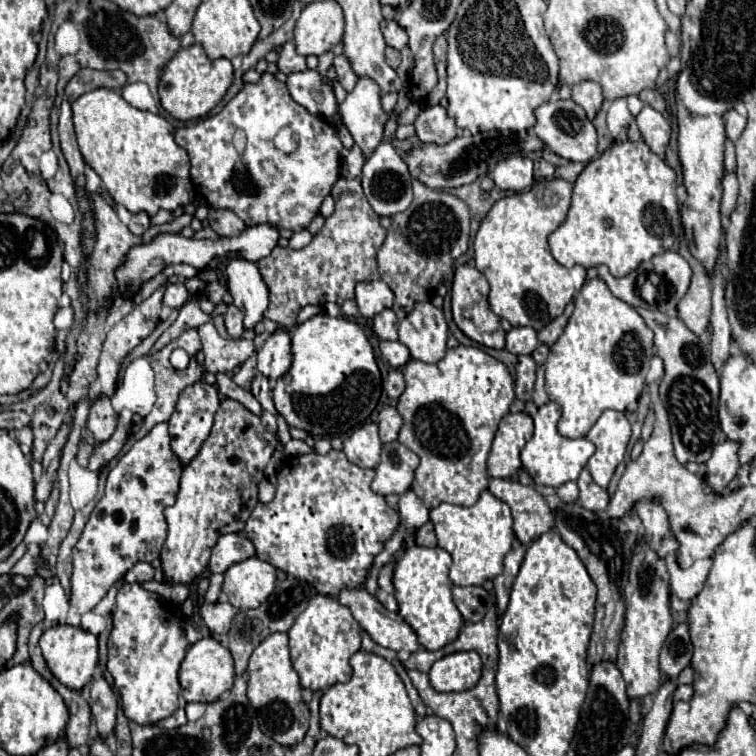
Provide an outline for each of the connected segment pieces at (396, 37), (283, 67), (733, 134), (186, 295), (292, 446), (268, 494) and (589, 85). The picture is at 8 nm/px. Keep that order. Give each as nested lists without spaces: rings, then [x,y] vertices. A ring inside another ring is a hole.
[[[388,20],[382,22],[382,34],[384,34],[386,44],[392,46],[392,48],[396,48],[396,50],[402,50],[408,44],[406,32],[396,22],[392,22],[392,20],[390,22]]]
[[[286,42],[280,50],[280,60],[278,60],[278,70],[284,74],[292,74],[292,72],[302,72],[306,70],[306,58],[296,54],[294,44]]]
[[[728,110],[724,114],[724,124],[726,124],[726,136],[734,142],[742,134],[742,130],[746,126],[746,118],[740,116],[736,110]]]
[[[176,282],[176,284],[168,284],[166,286],[166,294],[164,294],[164,304],[170,308],[180,308],[182,304],[186,304],[190,300],[190,292],[186,290],[184,282]]]
[[[292,438],[292,440],[284,446],[284,450],[286,450],[286,454],[290,454],[290,456],[300,456],[300,454],[310,454],[310,452],[312,452],[312,448],[310,448],[304,440],[296,440],[296,438]]]
[[[264,478],[260,482],[258,498],[260,498],[260,502],[270,502],[270,498],[274,498],[274,478]]]
[[[584,80],[572,86],[572,100],[582,106],[586,110],[586,116],[592,120],[596,116],[596,112],[602,106],[602,88],[596,82]]]

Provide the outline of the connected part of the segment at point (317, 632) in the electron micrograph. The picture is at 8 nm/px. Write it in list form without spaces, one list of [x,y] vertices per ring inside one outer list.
[[[316,594],[308,602],[308,608],[294,620],[288,636],[292,666],[300,676],[302,688],[316,692],[326,690],[332,684],[350,680],[350,656],[360,650],[360,624],[336,598]]]

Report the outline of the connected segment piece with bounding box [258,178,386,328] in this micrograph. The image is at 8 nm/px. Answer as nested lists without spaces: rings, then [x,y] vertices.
[[[338,178],[332,188],[332,198],[336,202],[334,214],[326,218],[322,230],[308,246],[300,250],[276,246],[270,256],[258,260],[262,278],[270,290],[270,306],[264,318],[274,320],[280,326],[296,326],[296,314],[308,304],[344,304],[346,300],[354,300],[354,288],[358,282],[380,278],[376,252],[386,238],[386,228],[382,228],[380,216],[370,210],[360,180]]]

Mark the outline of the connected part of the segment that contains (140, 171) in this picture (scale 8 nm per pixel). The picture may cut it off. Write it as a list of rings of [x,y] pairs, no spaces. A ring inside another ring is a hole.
[[[96,88],[82,94],[72,104],[72,112],[80,152],[86,164],[102,178],[116,204],[126,206],[132,214],[148,212],[154,216],[162,208],[176,210],[194,200],[190,158],[174,142],[174,126],[166,118],[130,106],[112,88]]]

